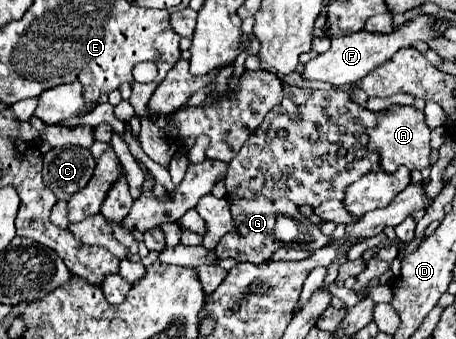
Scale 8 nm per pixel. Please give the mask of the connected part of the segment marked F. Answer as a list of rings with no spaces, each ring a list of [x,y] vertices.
[[[418,16],[416,20],[410,20],[406,26],[402,26],[402,30],[394,30],[394,32],[384,34],[384,36],[370,34],[366,30],[354,32],[348,36],[334,36],[330,50],[322,52],[314,60],[310,60],[304,66],[304,70],[300,72],[300,76],[302,76],[302,80],[322,80],[322,82],[330,82],[332,86],[344,86],[350,82],[358,82],[372,68],[380,66],[392,54],[396,54],[396,50],[412,46],[414,40],[424,42],[426,38],[436,38],[436,30],[432,28],[436,22],[440,22],[440,20],[434,16]]]

